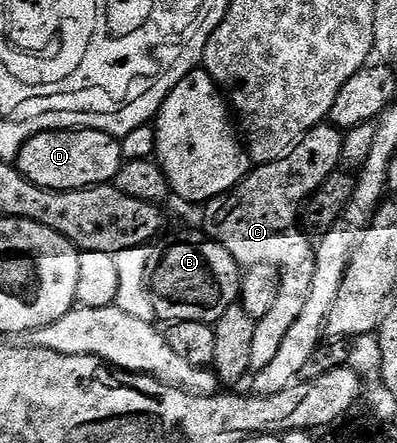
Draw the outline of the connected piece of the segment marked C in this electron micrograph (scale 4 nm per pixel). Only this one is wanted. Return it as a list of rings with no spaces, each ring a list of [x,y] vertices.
[[[330,122],[320,123],[308,131],[287,155],[248,170],[247,176],[232,191],[216,199],[208,199],[202,208],[202,226],[206,234],[225,245],[225,249],[229,249],[231,256],[240,265],[244,268],[269,265],[279,272],[278,293],[273,306],[265,317],[257,320],[253,329],[253,349],[249,356],[252,372],[265,369],[265,365],[271,364],[283,338],[305,309],[309,288],[313,285],[315,249],[312,240],[306,239],[308,236],[297,224],[307,198],[340,166],[343,136],[344,132]]]

